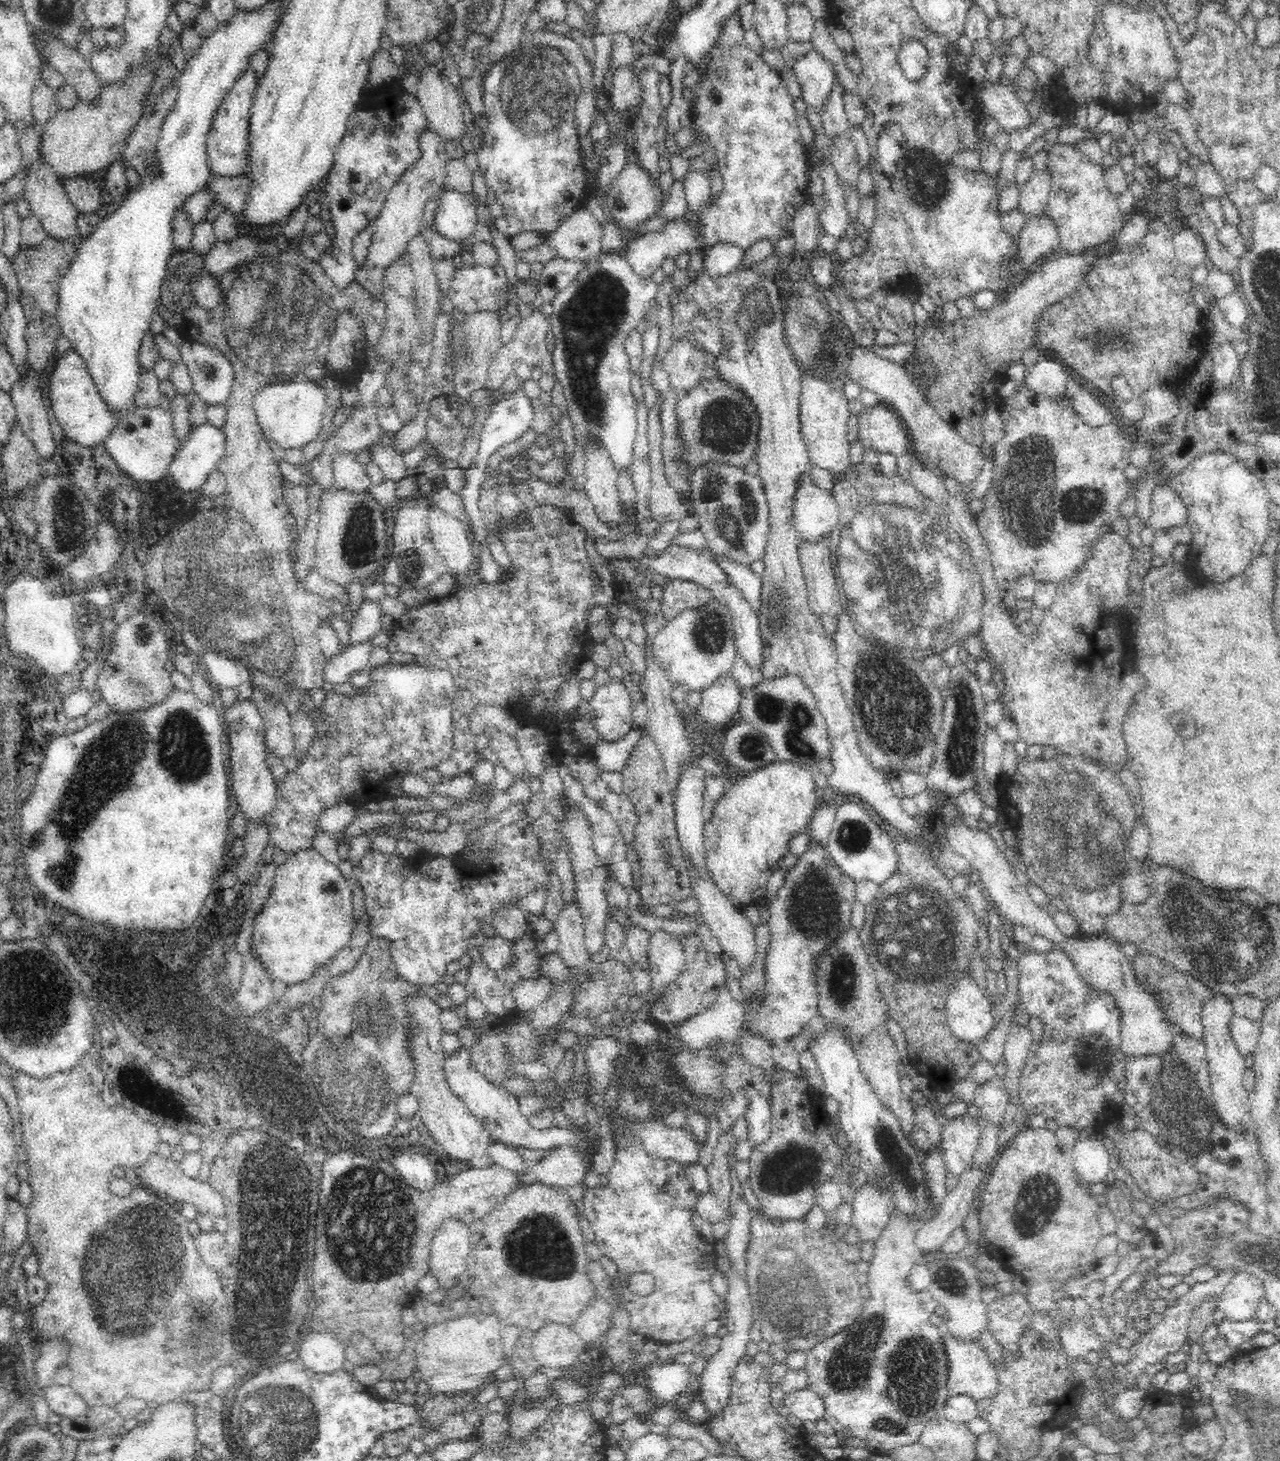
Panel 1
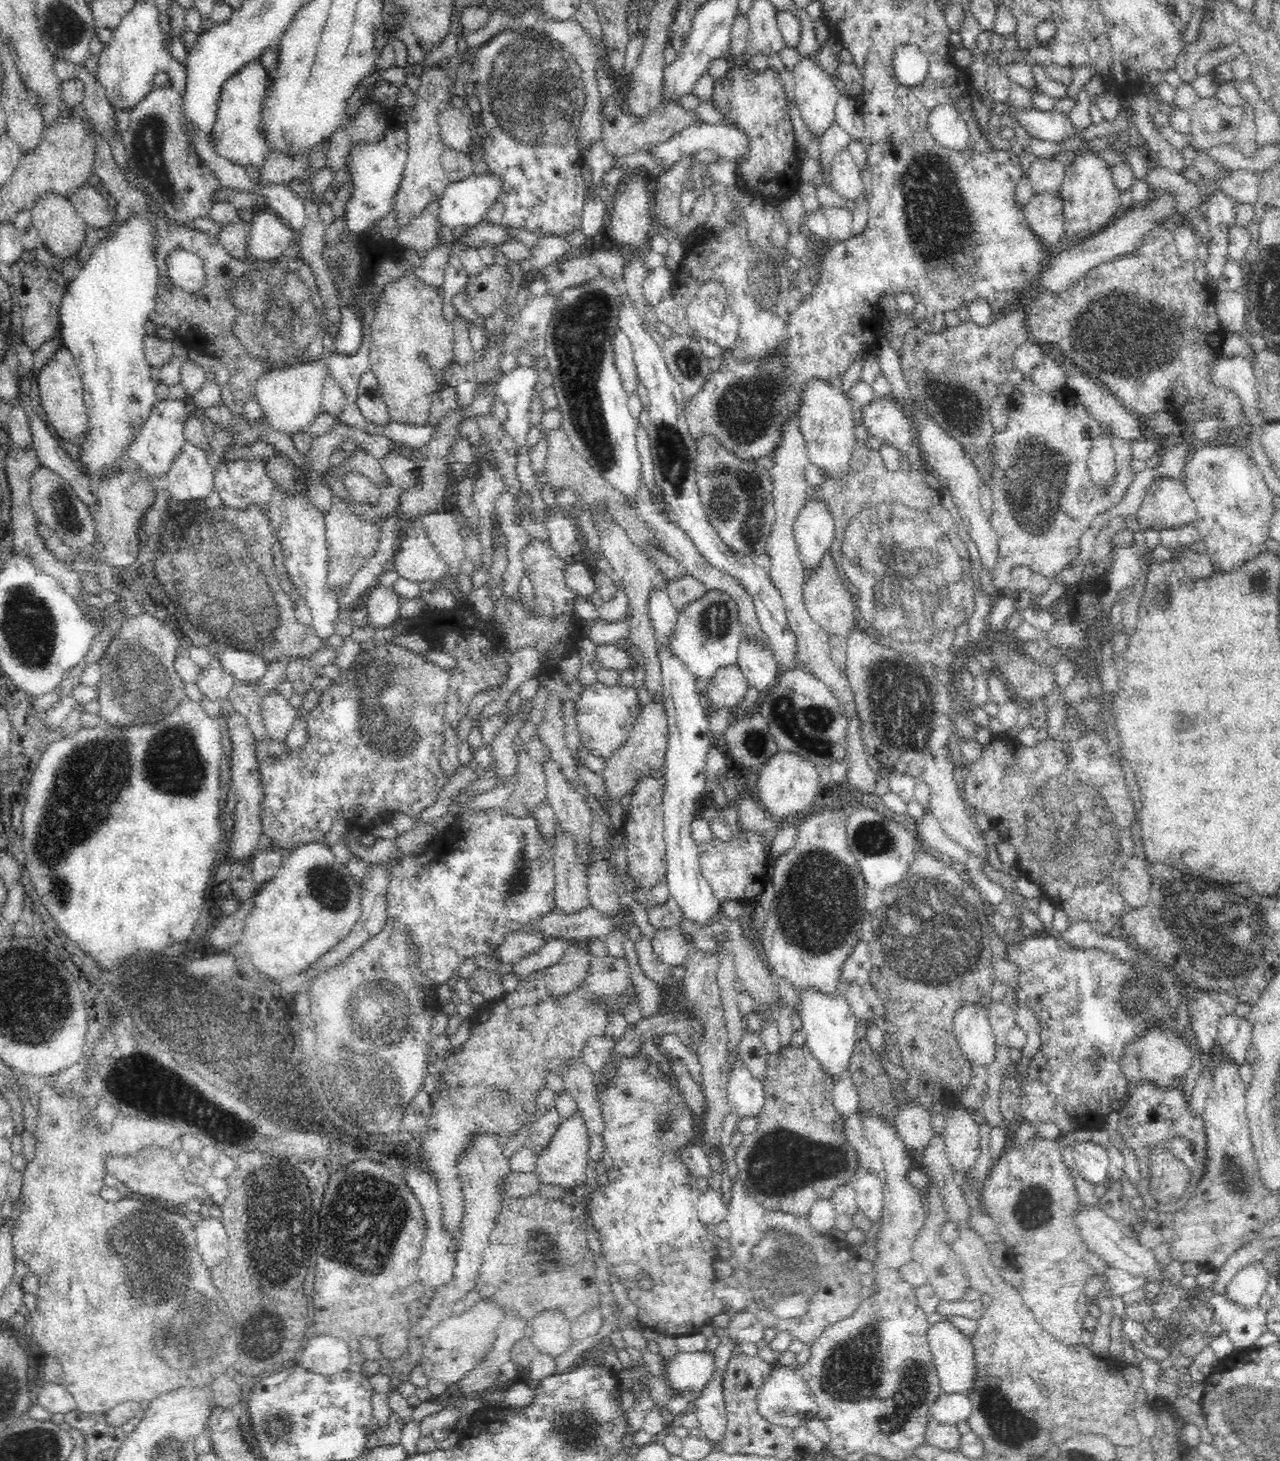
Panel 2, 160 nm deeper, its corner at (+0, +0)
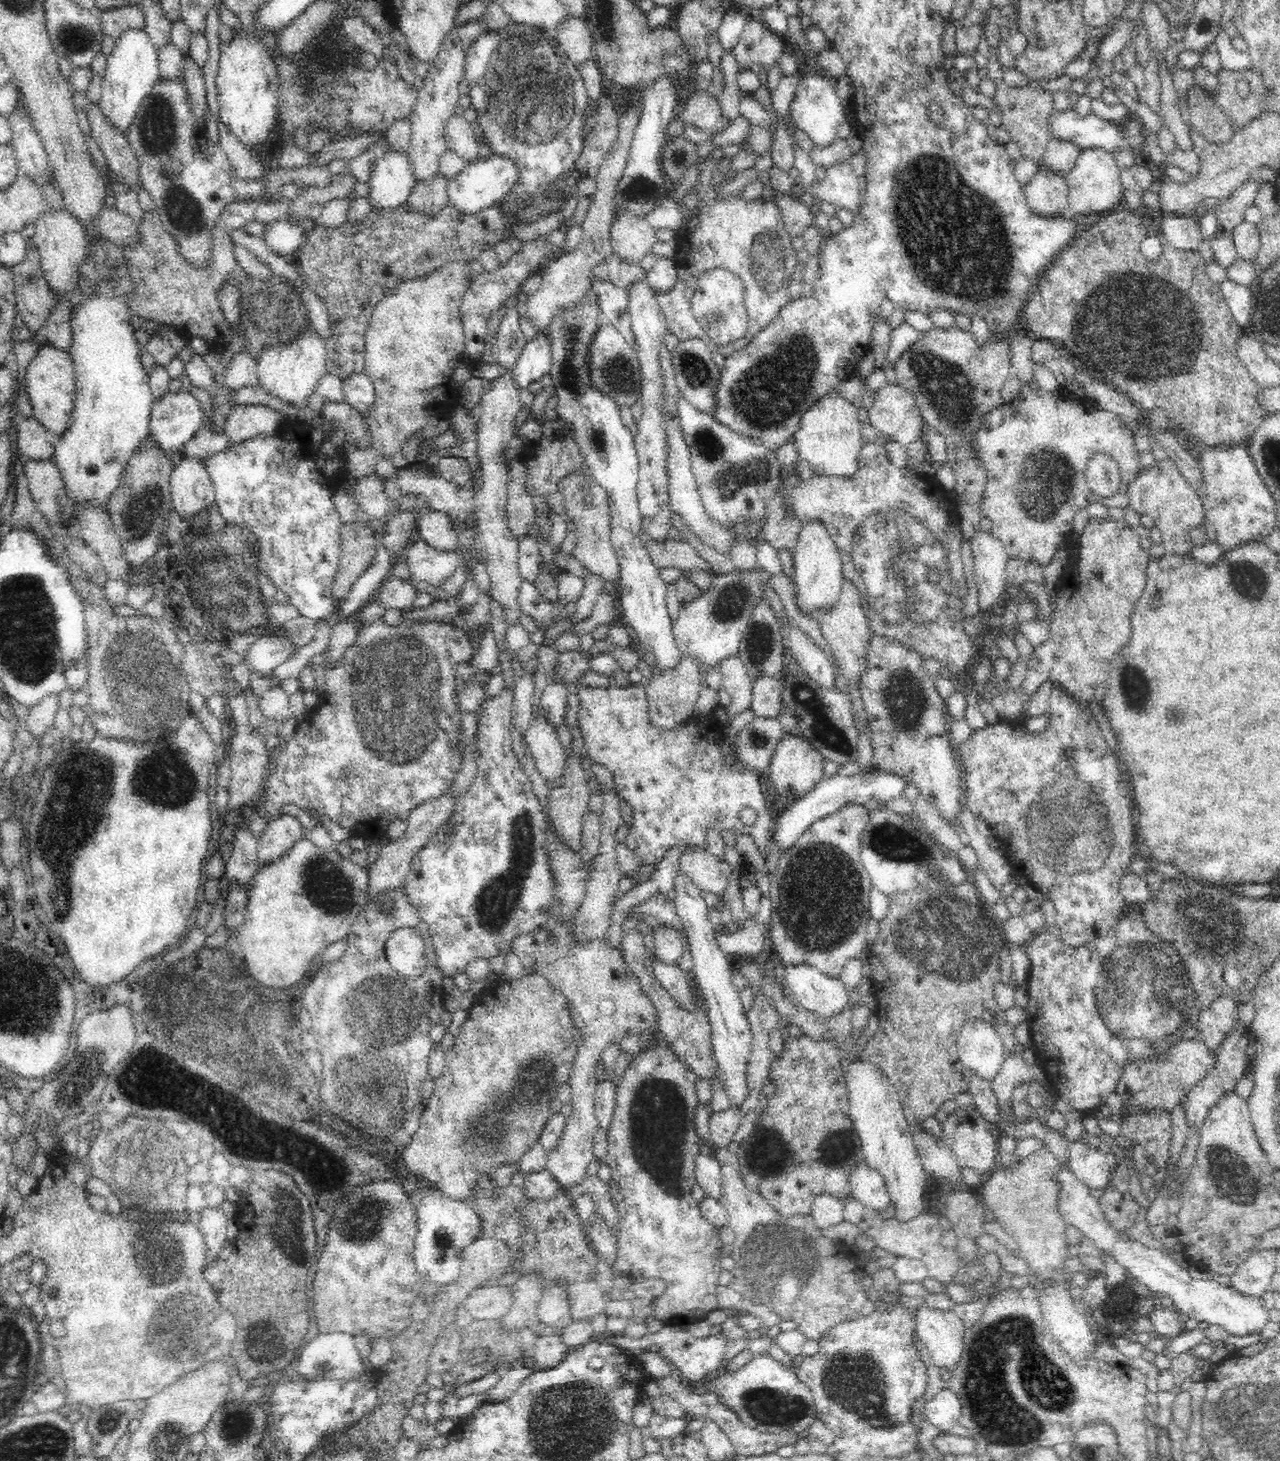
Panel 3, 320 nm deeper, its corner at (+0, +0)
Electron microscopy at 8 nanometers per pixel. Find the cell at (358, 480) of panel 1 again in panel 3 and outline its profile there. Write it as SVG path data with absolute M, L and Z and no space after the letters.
M375 472L356 479L354 498L358 502L362 516L384 518L392 514L393 504L384 493L382 478Z

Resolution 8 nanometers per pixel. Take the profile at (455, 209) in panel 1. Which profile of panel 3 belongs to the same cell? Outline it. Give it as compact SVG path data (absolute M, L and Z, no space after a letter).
M489 154L476 162L471 162L462 168L457 178L447 182L447 201L451 208L455 208L460 214L478 214L493 205L497 205L505 194L508 194L512 186L518 182L518 169L511 160L503 156Z

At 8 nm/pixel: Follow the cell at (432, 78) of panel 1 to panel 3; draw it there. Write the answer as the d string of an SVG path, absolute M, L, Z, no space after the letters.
M458 112L448 119L444 135L447 148L470 162L476 162L481 158L478 153L480 144L476 141L477 137L472 131L473 125L474 123L466 120Z

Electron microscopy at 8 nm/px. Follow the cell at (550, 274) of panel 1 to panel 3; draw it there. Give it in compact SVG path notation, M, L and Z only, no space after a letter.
M612 253L605 261L599 262L589 276L591 282L611 282L616 286L627 289L631 284L644 282L646 272L639 263L630 263Z

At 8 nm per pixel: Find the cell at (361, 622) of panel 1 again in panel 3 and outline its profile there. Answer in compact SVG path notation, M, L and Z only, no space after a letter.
M387 575L379 586L380 593L376 600L384 610L406 610L411 608L417 592L410 580L403 580L392 575Z

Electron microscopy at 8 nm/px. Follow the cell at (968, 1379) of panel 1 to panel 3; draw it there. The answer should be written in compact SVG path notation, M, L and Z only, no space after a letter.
M927 1305L916 1310L916 1331L942 1375L942 1389L949 1388L950 1376L961 1364L966 1329L954 1312L938 1312Z

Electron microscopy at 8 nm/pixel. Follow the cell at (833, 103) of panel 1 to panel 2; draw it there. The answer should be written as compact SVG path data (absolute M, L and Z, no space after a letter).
M834 120L829 127L826 127L816 139L820 142L820 180L822 185L832 190L833 185L830 180L832 172L833 156L840 150L845 149L850 144L849 134Z

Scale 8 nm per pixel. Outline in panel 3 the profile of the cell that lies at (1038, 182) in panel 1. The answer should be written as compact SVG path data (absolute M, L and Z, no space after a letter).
M1051 137L1041 159L1037 163L1037 172L1043 170L1047 174L1065 175L1072 170L1080 150L1071 142L1064 142Z

